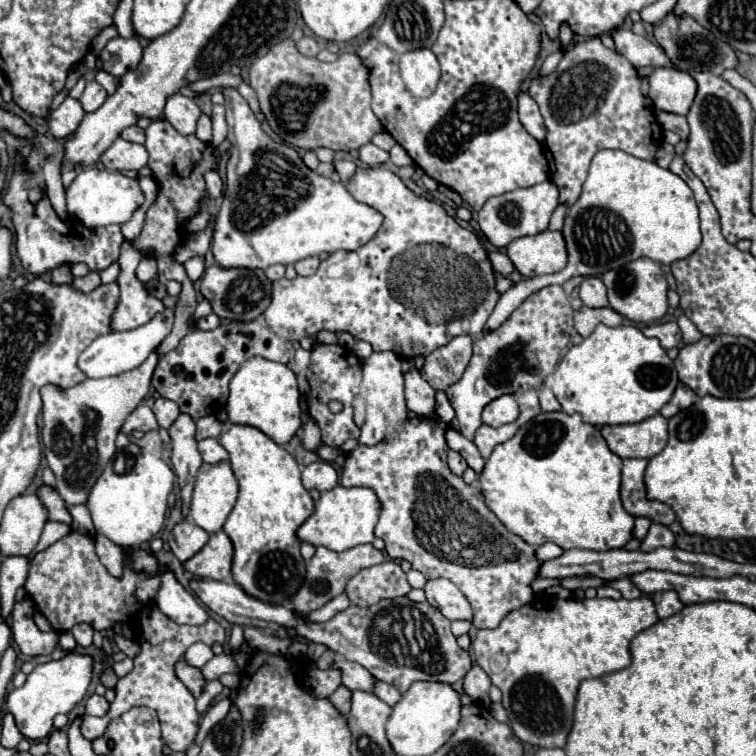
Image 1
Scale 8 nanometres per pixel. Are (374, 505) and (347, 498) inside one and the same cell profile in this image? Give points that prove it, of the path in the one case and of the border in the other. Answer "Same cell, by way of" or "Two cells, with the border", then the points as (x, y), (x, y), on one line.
Same cell, by way of (361, 496)

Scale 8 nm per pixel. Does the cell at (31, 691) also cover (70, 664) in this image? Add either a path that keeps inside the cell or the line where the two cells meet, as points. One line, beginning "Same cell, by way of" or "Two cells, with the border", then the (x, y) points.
Same cell, by way of (60, 682)

